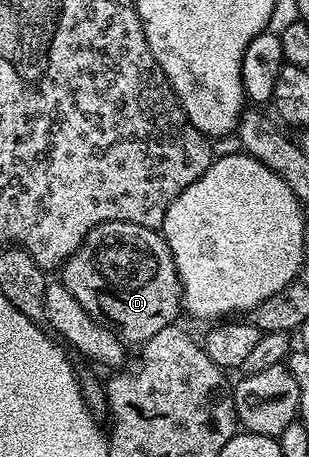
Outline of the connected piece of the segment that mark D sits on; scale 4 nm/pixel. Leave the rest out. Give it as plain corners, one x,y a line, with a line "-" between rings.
106,221
105,223
101,223
97,227
93,227
89,230
82,245
79,246
79,250
77,250
68,261
63,262
61,266
61,274
62,273
61,284
69,291
69,295
73,295
73,299
77,299
77,303
81,303
81,307
85,307
85,311
89,316
103,323
107,323
107,320
111,320
112,323
110,322
110,324
113,326
114,332
118,334
128,346
142,346
143,342
153,339
153,335
157,335
157,331
161,331
161,327
169,327
170,325
176,324
177,318
175,318
175,316
181,313
183,288
179,282
177,267
173,263
173,255
169,251
167,240
165,240
159,229
141,227
137,223
129,223
128,221

